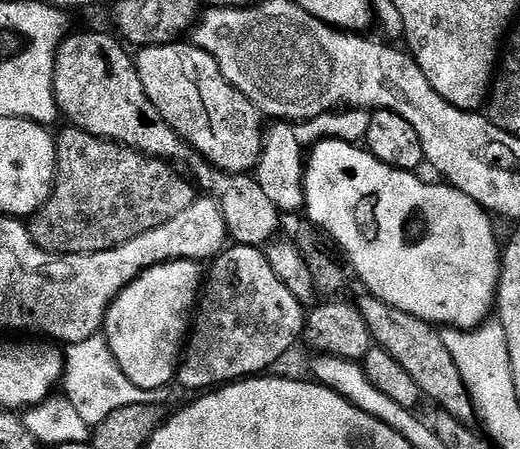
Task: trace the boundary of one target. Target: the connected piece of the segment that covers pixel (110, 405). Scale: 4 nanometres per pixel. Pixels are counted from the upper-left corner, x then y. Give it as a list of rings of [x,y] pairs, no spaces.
[[[103,333],[90,336],[86,340],[71,343],[64,350],[64,377],[62,379],[62,394],[74,404],[78,416],[86,420],[89,428],[95,428],[110,412],[118,412],[118,408],[126,408],[130,404],[161,405],[166,396],[164,390],[143,390],[138,388],[122,372],[118,360],[114,360],[114,352],[110,352],[110,344],[105,340]]]

